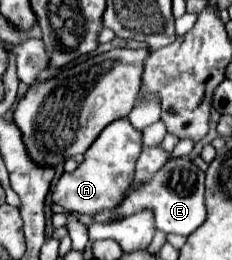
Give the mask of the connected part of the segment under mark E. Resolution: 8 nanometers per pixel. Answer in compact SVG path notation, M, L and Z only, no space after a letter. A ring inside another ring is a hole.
M180 157L176 161L168 161L138 195L130 195L122 207L122 219L140 211L152 209L156 227L162 233L176 233L176 235L190 235L206 221L206 203L204 203L204 171L200 171L190 157ZM184 171L186 171L186 189L184 189Z

